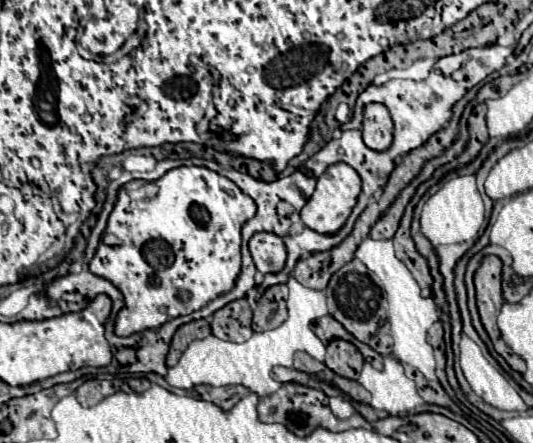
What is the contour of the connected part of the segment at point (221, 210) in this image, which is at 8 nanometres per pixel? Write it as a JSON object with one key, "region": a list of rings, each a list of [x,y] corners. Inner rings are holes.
{"region":[[[176,167],[160,177],[156,185],[158,193],[152,199],[140,201],[134,201],[126,189],[120,189],[106,227],[106,233],[118,237],[120,243],[106,245],[100,241],[100,247],[90,261],[90,271],[114,283],[124,295],[124,309],[120,309],[114,329],[120,337],[158,329],[168,319],[190,315],[208,305],[212,299],[232,291],[242,265],[240,231],[256,213],[256,205],[248,195],[244,195],[230,179],[206,167]]]}

